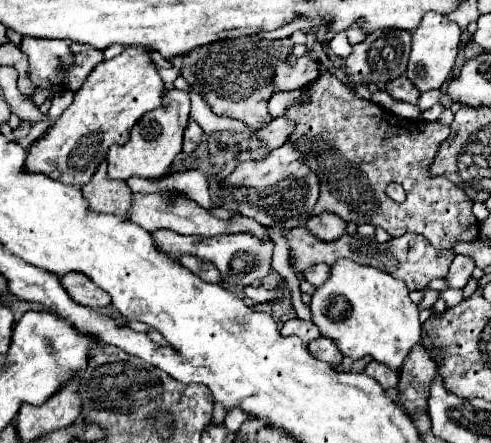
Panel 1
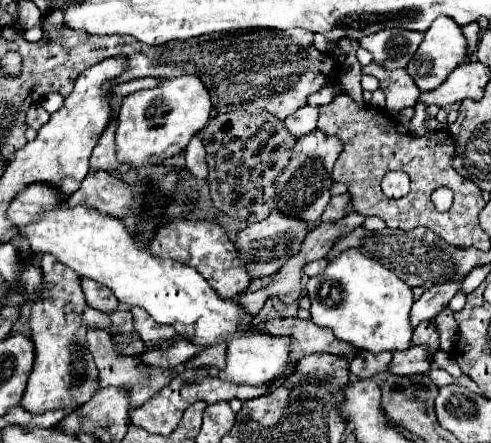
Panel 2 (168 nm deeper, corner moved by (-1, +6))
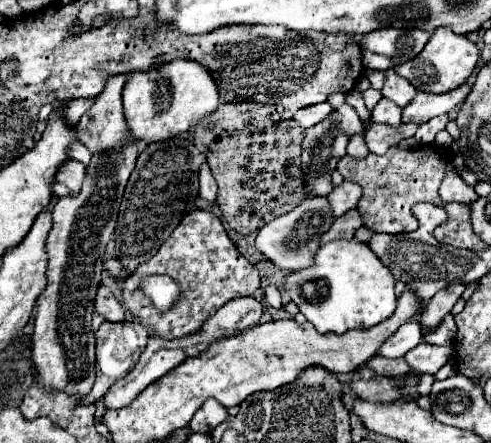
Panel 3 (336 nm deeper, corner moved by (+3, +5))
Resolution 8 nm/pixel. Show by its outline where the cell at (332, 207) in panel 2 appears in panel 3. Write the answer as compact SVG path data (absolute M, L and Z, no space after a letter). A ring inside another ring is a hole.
M343 181L341 185L333 187L333 191L327 195L329 201L333 203L333 213L335 217L345 215L349 209L355 209L359 199L363 195L363 189L357 183L351 181Z

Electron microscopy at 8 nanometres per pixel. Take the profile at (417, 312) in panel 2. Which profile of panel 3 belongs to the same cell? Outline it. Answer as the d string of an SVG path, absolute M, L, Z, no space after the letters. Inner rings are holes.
M411 319L409 323L401 325L401 329L389 337L383 347L379 347L377 355L383 357L403 357L409 349L417 347L421 343L421 327L417 325L415 319Z

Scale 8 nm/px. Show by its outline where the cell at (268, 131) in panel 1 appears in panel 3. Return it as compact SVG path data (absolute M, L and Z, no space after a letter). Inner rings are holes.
M317 103L317 105L309 105L309 107L301 109L301 111L297 111L293 119L295 119L303 129L307 129L307 127L313 127L313 125L317 125L319 121L323 121L331 111L333 111L333 107L331 107L329 103Z

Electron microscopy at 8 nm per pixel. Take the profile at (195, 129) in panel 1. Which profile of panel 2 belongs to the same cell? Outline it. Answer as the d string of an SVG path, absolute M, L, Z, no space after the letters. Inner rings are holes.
M193 136L187 150L185 150L185 158L187 158L187 168L191 170L191 174L199 180L207 178L207 164L205 164L205 146L201 142L199 136Z

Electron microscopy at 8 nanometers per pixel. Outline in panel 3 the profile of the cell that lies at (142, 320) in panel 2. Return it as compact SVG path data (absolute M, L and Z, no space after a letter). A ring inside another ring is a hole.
M193 211L177 225L173 235L161 245L161 251L149 261L141 263L125 281L123 301L127 309L143 323L155 329L157 337L173 339L201 331L203 323L217 313L225 303L237 297L255 295L259 289L259 273L231 243L223 223L209 211ZM147 275L169 275L179 283L179 297L171 311L159 311L147 295L139 291L139 283Z

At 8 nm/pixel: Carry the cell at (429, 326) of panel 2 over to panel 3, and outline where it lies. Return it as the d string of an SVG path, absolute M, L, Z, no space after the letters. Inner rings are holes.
M453 285L453 287L445 287L445 291L439 291L425 307L425 311L421 313L421 327L423 329L435 329L443 317L453 309L453 305L457 303L457 299L461 297L461 293L467 289L467 285Z

